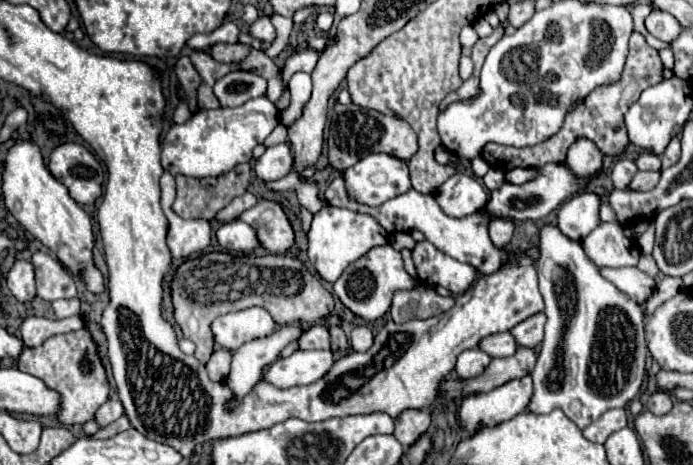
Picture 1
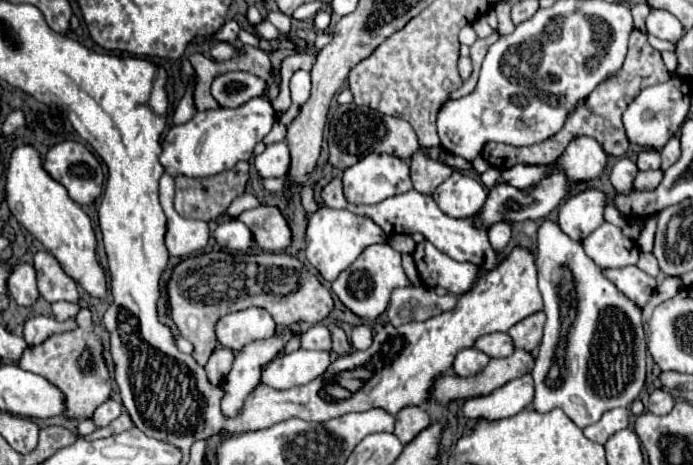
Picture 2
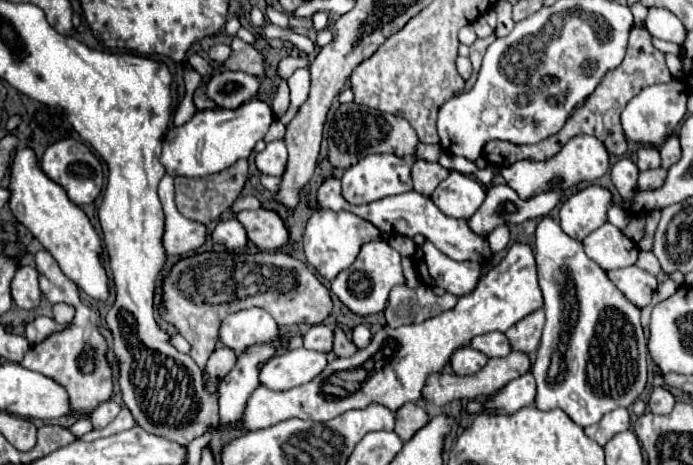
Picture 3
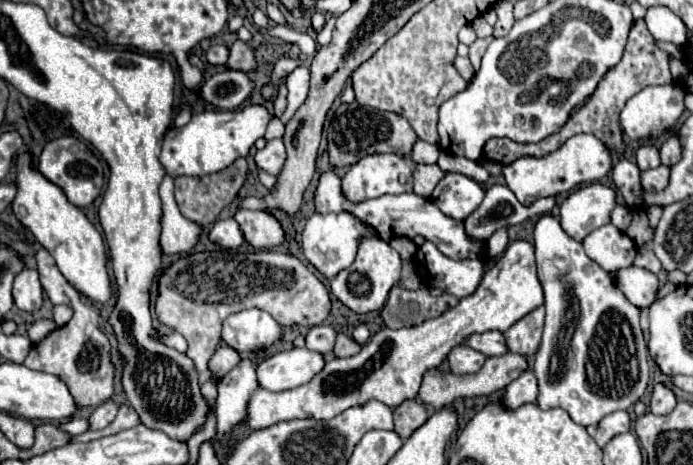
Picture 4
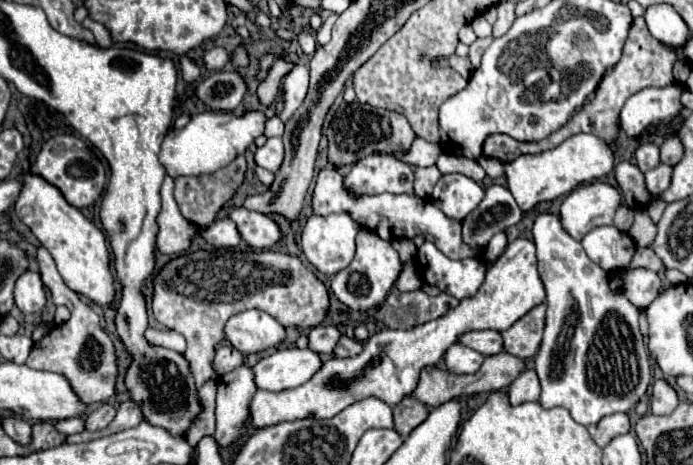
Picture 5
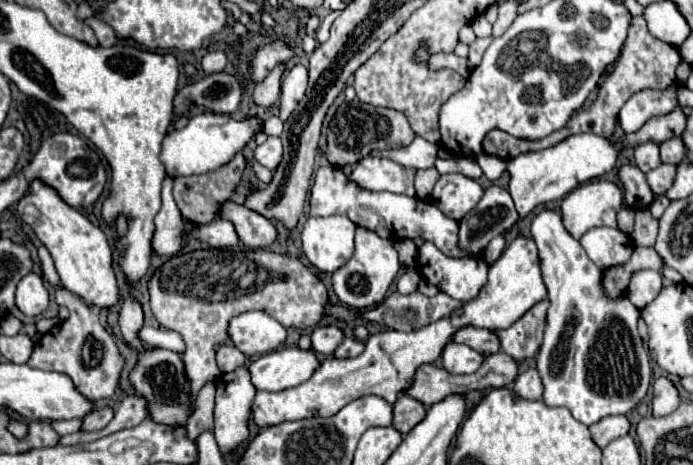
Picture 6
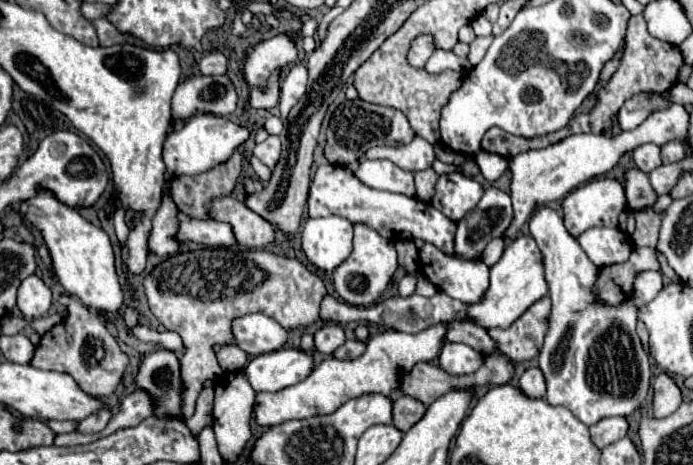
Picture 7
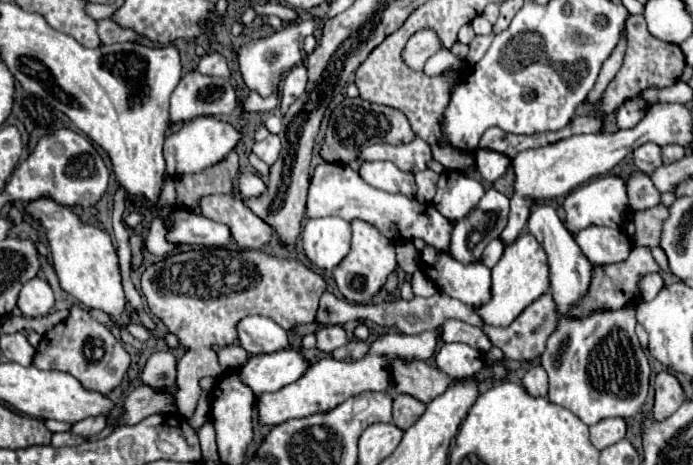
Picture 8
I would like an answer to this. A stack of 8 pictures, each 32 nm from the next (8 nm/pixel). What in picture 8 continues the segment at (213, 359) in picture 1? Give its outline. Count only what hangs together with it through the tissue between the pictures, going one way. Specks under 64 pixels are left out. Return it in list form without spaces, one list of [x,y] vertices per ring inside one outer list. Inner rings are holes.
[[[230,344],[218,350],[218,360],[224,372],[236,372],[240,370],[246,360],[248,360],[248,352],[244,348],[240,348],[240,344]]]

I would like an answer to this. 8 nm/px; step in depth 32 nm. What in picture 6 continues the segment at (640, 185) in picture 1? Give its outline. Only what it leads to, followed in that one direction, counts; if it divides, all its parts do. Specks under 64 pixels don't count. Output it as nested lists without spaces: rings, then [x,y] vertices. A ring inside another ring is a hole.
[[[660,164],[658,168],[654,168],[654,170],[650,170],[646,174],[648,186],[652,188],[652,192],[656,196],[660,196],[660,194],[664,194],[672,186],[674,174],[676,174],[676,166],[674,164]]]

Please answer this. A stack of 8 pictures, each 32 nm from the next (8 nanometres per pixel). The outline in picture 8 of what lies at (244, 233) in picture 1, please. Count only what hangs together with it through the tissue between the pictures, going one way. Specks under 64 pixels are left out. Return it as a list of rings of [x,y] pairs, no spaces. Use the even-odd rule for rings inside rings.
[[[174,208],[172,230],[168,240],[174,244],[198,244],[198,246],[226,246],[232,242],[230,228],[204,216],[194,216],[188,210]]]

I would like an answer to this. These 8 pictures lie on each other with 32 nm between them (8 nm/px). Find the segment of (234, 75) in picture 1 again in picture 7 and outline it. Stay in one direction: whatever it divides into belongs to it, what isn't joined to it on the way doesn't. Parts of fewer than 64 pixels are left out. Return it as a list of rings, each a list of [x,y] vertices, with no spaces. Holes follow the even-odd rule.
[[[188,76],[174,92],[172,116],[190,118],[196,112],[228,116],[238,106],[238,92],[230,76]]]

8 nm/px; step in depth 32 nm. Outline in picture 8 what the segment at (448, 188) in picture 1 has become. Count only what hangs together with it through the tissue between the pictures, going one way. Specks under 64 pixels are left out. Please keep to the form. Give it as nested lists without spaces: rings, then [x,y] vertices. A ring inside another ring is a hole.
[[[452,170],[452,172],[444,172],[440,176],[438,192],[436,192],[432,204],[450,222],[458,222],[478,204],[478,200],[482,196],[484,196],[484,188],[478,180]]]

